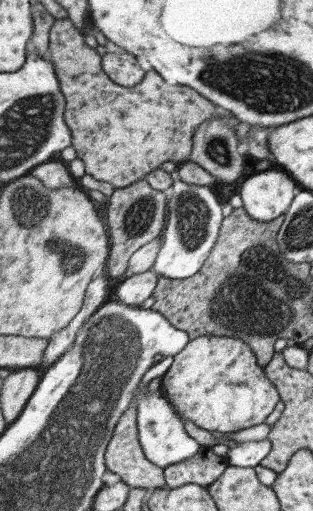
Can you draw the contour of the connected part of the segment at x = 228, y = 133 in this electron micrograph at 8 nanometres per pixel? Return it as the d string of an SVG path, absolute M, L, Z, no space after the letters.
M217 115L211 120L202 122L194 130L194 145L190 154L190 160L197 163L206 171L209 171L216 178L218 187L235 182L239 176L243 175L243 166L247 164L247 158L237 151L240 140L237 136L234 123L239 123L239 120L235 116Z

